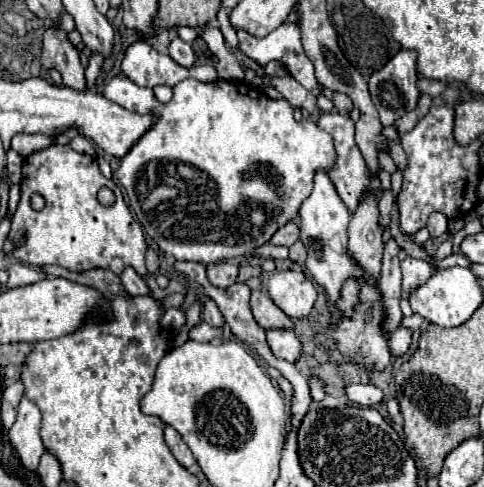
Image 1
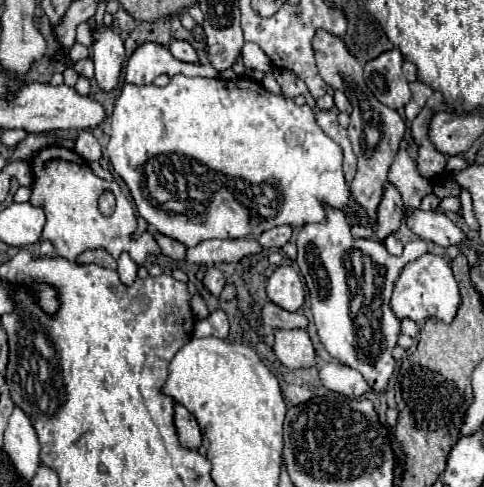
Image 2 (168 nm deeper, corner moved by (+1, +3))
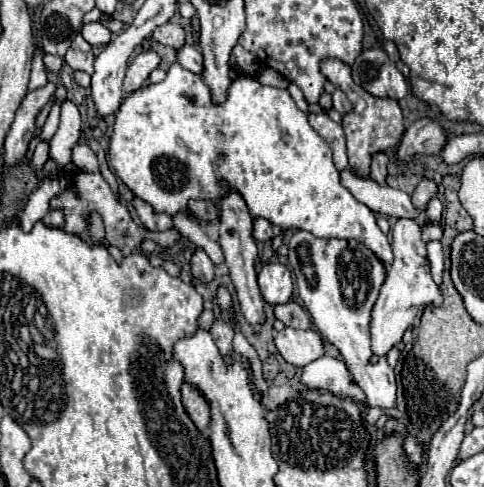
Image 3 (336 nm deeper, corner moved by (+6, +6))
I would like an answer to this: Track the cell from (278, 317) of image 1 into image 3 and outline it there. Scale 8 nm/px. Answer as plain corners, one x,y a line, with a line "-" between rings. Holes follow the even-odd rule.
287,302
287,304
279,304
275,306
275,318
281,320
285,326
291,326
291,328
301,328
301,330
307,330
311,328
311,318
309,314
297,304
297,302

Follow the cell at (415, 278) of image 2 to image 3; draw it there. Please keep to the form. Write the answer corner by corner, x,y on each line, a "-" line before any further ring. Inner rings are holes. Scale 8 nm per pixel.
399,218
393,228
393,264
387,270
387,278
381,286
381,294
377,298
377,306
373,308
373,322
371,322
371,342
373,354
383,356
387,354
403,336
403,332
415,322
419,308
429,304
441,306
443,294
441,288
431,278
431,268
427,260
425,242
421,240
421,228
417,222

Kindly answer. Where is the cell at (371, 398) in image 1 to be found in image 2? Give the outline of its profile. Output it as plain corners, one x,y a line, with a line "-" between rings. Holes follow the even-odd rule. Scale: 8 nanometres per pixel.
326,363
320,367
318,377
326,389
342,393
346,397
362,397
366,391
370,391
364,377
356,369
350,369
348,365

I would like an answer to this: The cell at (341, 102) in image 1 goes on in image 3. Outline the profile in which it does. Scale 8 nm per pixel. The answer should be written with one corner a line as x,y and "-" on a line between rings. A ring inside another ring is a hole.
339,88
333,92
333,108
335,108
339,114
343,114
343,116
351,110
351,104
349,104
347,96
345,96

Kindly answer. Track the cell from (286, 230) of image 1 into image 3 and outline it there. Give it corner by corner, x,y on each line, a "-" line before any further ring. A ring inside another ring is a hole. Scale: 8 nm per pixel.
257,218
255,224
253,224
253,238
259,240
259,242
267,242
267,240
273,240
275,236
281,236
281,228
271,224
269,220
263,220
263,218

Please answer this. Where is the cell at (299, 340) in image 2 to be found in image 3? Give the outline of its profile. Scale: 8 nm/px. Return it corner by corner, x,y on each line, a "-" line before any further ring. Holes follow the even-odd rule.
285,328
275,336
275,346
283,360
293,366
307,366
309,362
323,356
323,340
313,328

